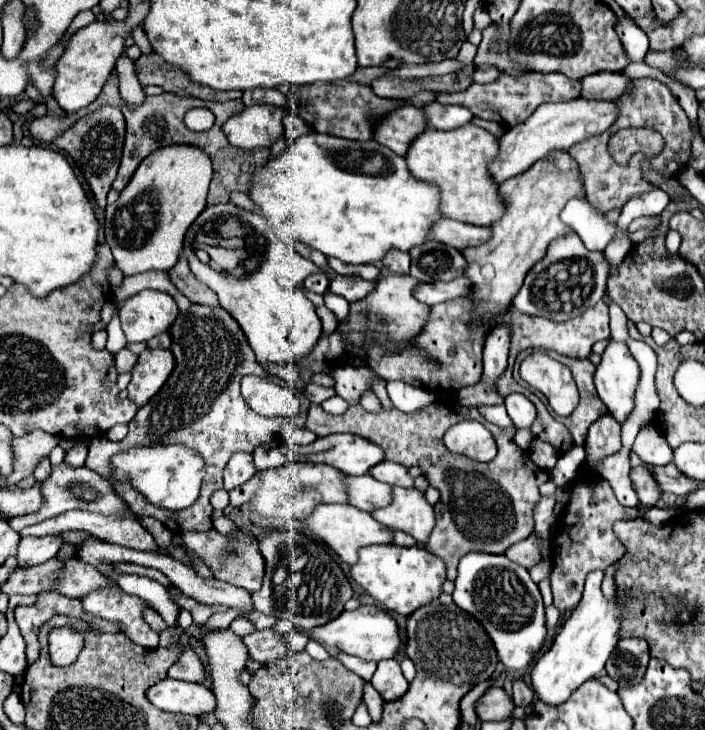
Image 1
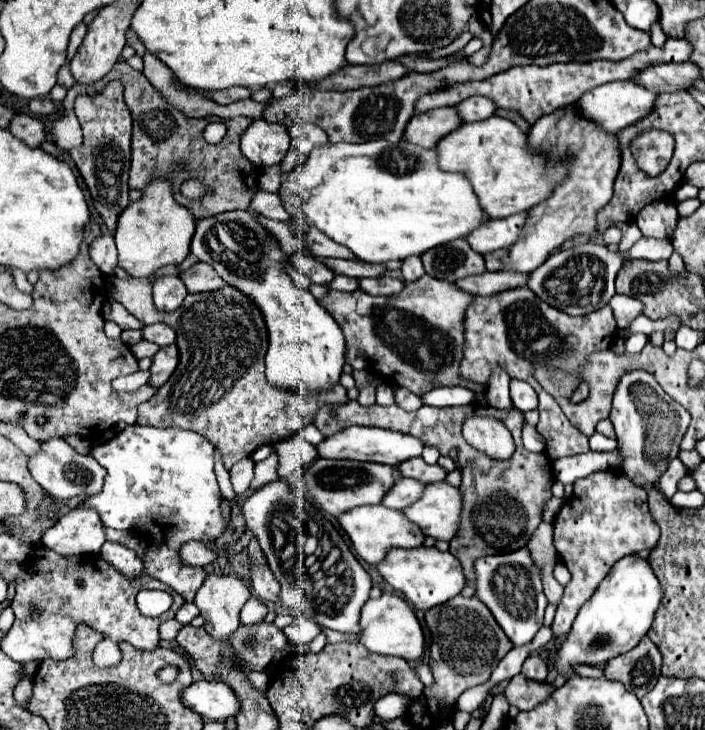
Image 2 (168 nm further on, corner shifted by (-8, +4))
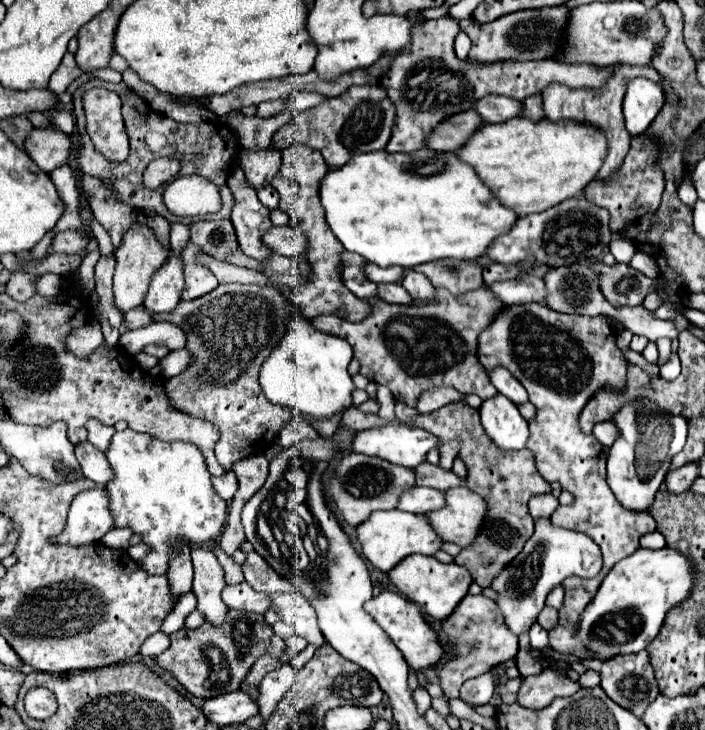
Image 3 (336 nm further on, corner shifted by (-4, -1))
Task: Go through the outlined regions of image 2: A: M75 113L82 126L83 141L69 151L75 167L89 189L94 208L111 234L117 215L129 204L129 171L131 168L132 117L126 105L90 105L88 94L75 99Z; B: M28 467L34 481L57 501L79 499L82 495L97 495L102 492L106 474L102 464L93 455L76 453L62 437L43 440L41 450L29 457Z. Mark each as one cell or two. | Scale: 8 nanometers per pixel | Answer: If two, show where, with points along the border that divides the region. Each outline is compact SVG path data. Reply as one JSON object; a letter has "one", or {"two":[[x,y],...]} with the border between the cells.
{"A":"one","B":"one"}

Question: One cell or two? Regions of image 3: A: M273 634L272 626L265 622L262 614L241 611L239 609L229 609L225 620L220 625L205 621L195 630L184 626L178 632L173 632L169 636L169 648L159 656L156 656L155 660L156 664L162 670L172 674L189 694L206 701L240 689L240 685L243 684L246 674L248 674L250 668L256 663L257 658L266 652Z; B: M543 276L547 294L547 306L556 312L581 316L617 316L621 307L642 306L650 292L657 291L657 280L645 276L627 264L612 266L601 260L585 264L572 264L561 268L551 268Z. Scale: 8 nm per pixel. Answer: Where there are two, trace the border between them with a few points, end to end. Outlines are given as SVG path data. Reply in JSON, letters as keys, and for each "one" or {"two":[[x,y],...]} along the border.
{"A":"one","B":{"two":[[591,265],[590,268],[598,277],[599,292],[611,305],[619,309]]}}

